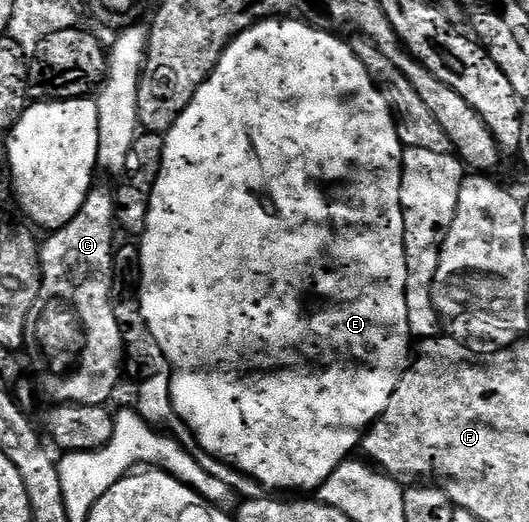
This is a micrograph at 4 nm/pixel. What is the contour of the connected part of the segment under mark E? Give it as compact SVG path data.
M290 16L265 18L262 22L255 22L242 34L237 34L230 42L230 47L220 56L214 70L200 84L194 94L193 100L184 108L184 112L172 124L172 128L164 136L164 156L160 164L160 176L156 180L156 188L152 188L152 200L148 208L146 225L140 235L140 249L142 261L140 263L140 285L138 299L140 308L144 312L144 320L156 342L164 348L166 359L170 361L170 388L171 402L175 406L178 419L194 434L197 445L212 456L220 456L220 460L227 467L244 472L252 476L267 491L282 492L278 490L310 490L317 491L318 487L332 476L332 472L340 463L351 457L353 450L357 451L362 445L362 436L388 408L388 400L392 400L392 392L396 392L396 384L404 376L407 366L412 361L412 335L408 328L408 260L404 256L404 212L400 208L400 184L402 183L402 152L403 144L398 135L398 123L394 112L390 108L390 101L379 90L372 80L368 68L356 56L353 45L349 41L337 38L326 30L317 30L306 22L293 22Z

